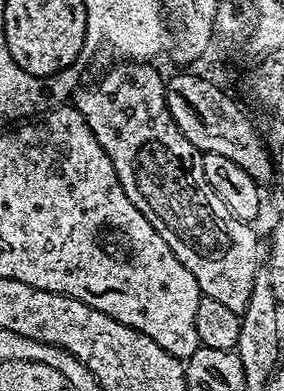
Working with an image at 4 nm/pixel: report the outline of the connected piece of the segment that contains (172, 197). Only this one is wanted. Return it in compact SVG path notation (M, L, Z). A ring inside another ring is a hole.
M122 60L119 63L119 66L118 63L111 65L110 70L97 79L98 83L95 86L86 86L87 84L79 85L72 95L72 105L75 110L80 112L80 116L84 116L88 128L92 128L92 136L96 136L96 140L100 144L100 148L104 148L108 160L112 160L112 168L116 168L116 176L124 188L128 200L132 200L132 204L136 204L136 208L146 217L148 224L152 224L152 228L156 228L156 232L160 232L160 236L164 236L164 244L168 244L168 248L172 248L172 252L181 260L184 268L188 268L188 272L192 272L192 276L196 276L196 284L201 288L203 295L211 297L217 303L224 304L232 312L241 316L244 308L248 308L248 296L252 296L252 284L260 272L260 266L258 266L258 238L254 235L255 227L251 223L236 220L236 216L232 216L232 212L228 212L228 204L224 204L224 200L220 200L220 196L216 196L216 192L212 192L212 184L208 184L208 180L204 176L202 151L197 150L186 139L184 132L180 132L180 128L176 128L176 120L172 120L172 116L168 112L166 82L164 78L161 78L150 67L153 65L149 61Z

